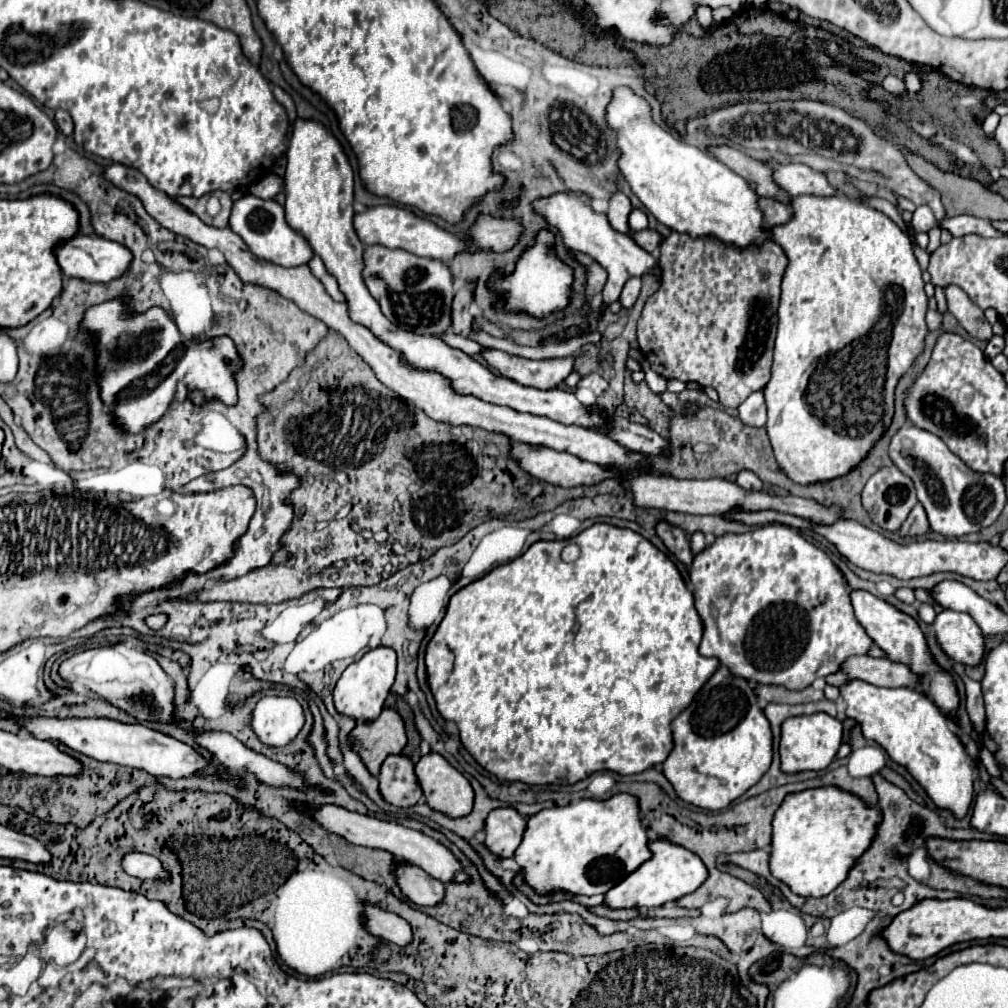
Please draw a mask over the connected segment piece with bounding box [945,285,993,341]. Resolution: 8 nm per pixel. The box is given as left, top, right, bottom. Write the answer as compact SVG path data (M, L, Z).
M949 285L949 287L945 287L945 295L947 295L949 311L955 315L959 325L971 337L981 339L981 341L989 341L993 337L991 323L985 319L983 309L977 307L963 289L959 289L955 285Z

